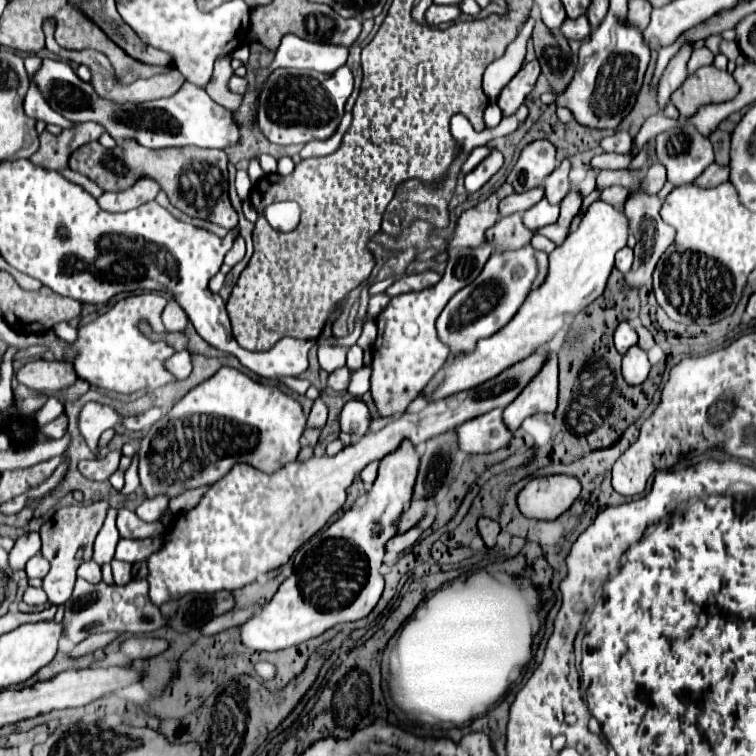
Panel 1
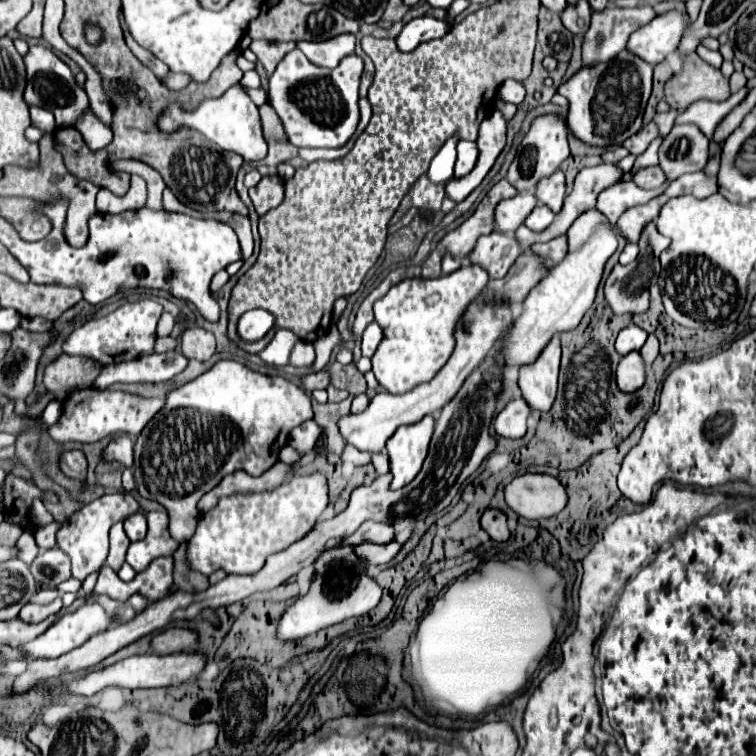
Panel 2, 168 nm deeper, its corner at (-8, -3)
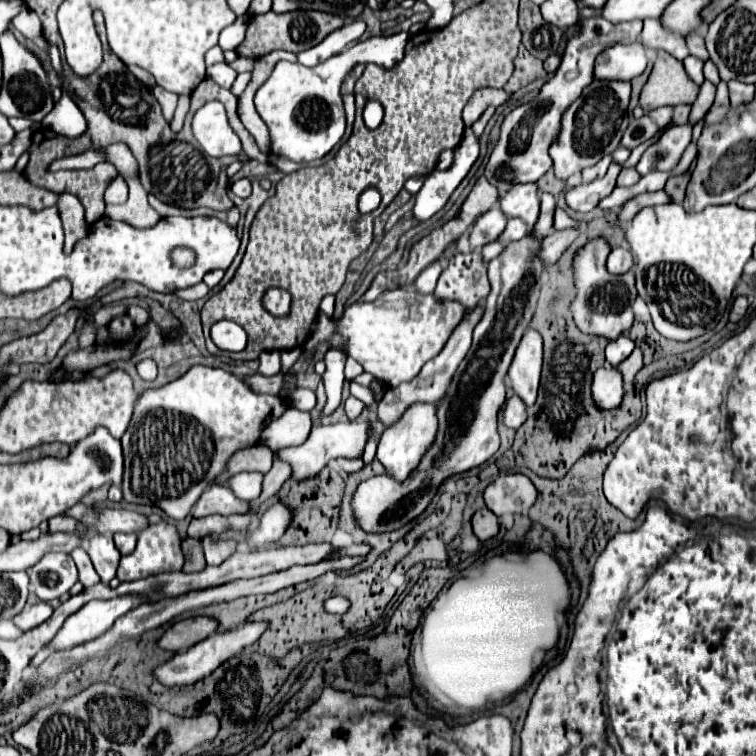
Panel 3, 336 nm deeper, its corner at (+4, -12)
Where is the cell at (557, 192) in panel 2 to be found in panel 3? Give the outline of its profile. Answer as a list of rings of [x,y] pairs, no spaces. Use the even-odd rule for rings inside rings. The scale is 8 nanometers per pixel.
[[[514,184],[506,194],[500,196],[500,210],[506,216],[516,216],[528,226],[534,226],[540,214],[540,198],[536,184]]]

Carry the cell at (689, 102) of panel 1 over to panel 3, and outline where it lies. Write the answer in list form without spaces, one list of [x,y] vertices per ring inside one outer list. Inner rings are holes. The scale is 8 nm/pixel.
[[[660,50],[654,60],[654,68],[640,92],[640,106],[650,112],[660,106],[692,104],[698,94],[698,86],[688,78],[680,60]]]

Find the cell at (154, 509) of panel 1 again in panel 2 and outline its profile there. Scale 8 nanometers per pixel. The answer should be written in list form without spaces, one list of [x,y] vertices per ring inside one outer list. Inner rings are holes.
[[[150,511],[146,515],[148,531],[142,541],[134,541],[128,547],[126,563],[134,571],[142,571],[148,563],[162,555],[172,555],[178,549],[178,543],[168,535],[168,514],[166,511]]]

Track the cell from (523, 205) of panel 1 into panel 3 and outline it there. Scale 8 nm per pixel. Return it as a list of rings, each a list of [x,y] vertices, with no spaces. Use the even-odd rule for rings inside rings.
[[[498,206],[480,214],[476,224],[472,224],[472,230],[470,230],[470,238],[468,238],[470,248],[478,250],[488,242],[494,242],[504,230],[504,224],[506,224],[506,216],[498,210]]]

